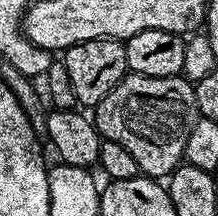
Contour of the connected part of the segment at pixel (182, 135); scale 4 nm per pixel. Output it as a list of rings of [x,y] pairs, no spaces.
[[[127,73],[92,111],[94,125],[103,140],[124,145],[136,157],[139,172],[155,181],[169,176],[183,162],[188,136],[199,117],[194,83],[177,75],[148,77]]]

